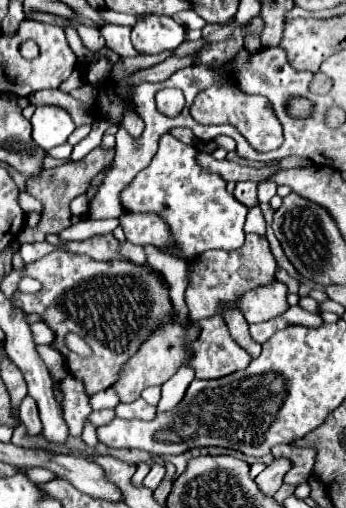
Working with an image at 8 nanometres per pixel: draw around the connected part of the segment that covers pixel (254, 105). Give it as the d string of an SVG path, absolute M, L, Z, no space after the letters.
M226 75L224 85L212 85L208 89L204 89L200 93L200 97L196 97L194 107L192 107L192 117L202 125L218 125L218 123L234 125L242 133L242 137L260 153L274 151L284 141L282 127L280 127L278 119L274 117L274 111L272 111L268 99L264 99L260 95L244 95L244 93L240 93L234 87L234 83L228 79L228 75Z

